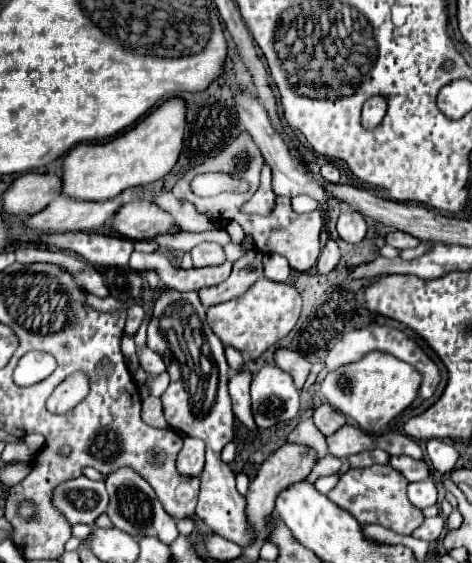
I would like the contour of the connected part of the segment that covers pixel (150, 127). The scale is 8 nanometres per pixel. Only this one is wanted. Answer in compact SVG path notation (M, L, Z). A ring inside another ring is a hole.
M169 98L155 108L147 118L135 124L129 132L97 144L77 144L63 162L63 194L81 200L111 200L125 188L151 184L165 178L177 164L183 152L187 124L187 102L183 98Z

